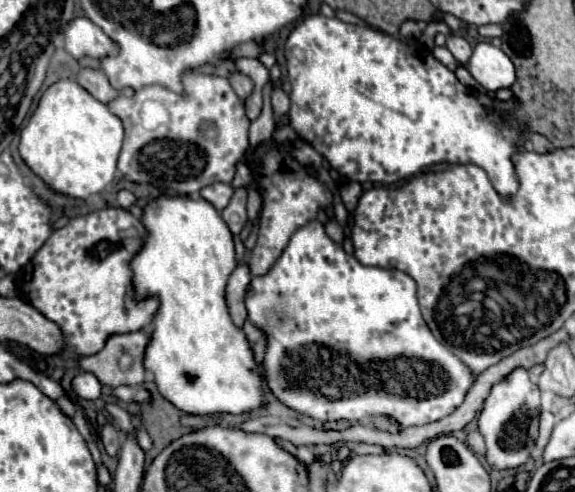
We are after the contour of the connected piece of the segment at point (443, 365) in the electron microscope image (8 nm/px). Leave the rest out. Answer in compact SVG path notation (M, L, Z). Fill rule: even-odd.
M312 220L304 228L296 230L294 236L290 238L286 250L282 252L282 256L270 268L270 272L266 276L260 276L260 278L252 280L252 284L248 288L248 294L246 294L246 308L248 308L248 320L254 326L260 326L268 334L268 350L266 350L262 368L266 372L266 384L270 386L270 390L288 408L298 410L302 414L308 414L312 418L324 420L324 422L326 420L366 420L366 418L372 418L372 416L390 416L402 428L430 424L430 422L436 422L436 420L452 414L464 402L464 396L468 394L468 390L476 382L472 370L458 356L454 356L446 346L442 346L432 336L428 326L424 324L422 314L420 314L420 306L418 306L418 300L416 300L416 282L408 274L404 274L404 272L400 272L396 268L378 268L378 266L360 264L352 254L346 254L344 248L338 242L334 242L334 240L330 240L326 236L324 226L318 220ZM272 312L276 316L284 318L282 324L270 326L268 316Z

